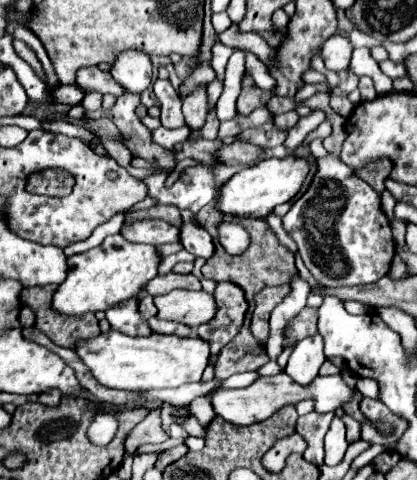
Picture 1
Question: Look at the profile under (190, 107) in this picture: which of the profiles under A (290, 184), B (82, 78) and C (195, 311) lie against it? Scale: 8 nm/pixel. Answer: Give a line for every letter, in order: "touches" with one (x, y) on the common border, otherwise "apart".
A: apart
B: apart
C: apart

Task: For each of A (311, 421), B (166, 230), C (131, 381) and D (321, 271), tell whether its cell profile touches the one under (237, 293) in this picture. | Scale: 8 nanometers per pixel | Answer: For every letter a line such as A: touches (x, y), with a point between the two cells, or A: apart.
A: apart
B: apart
C: touches (206, 340)
D: apart

